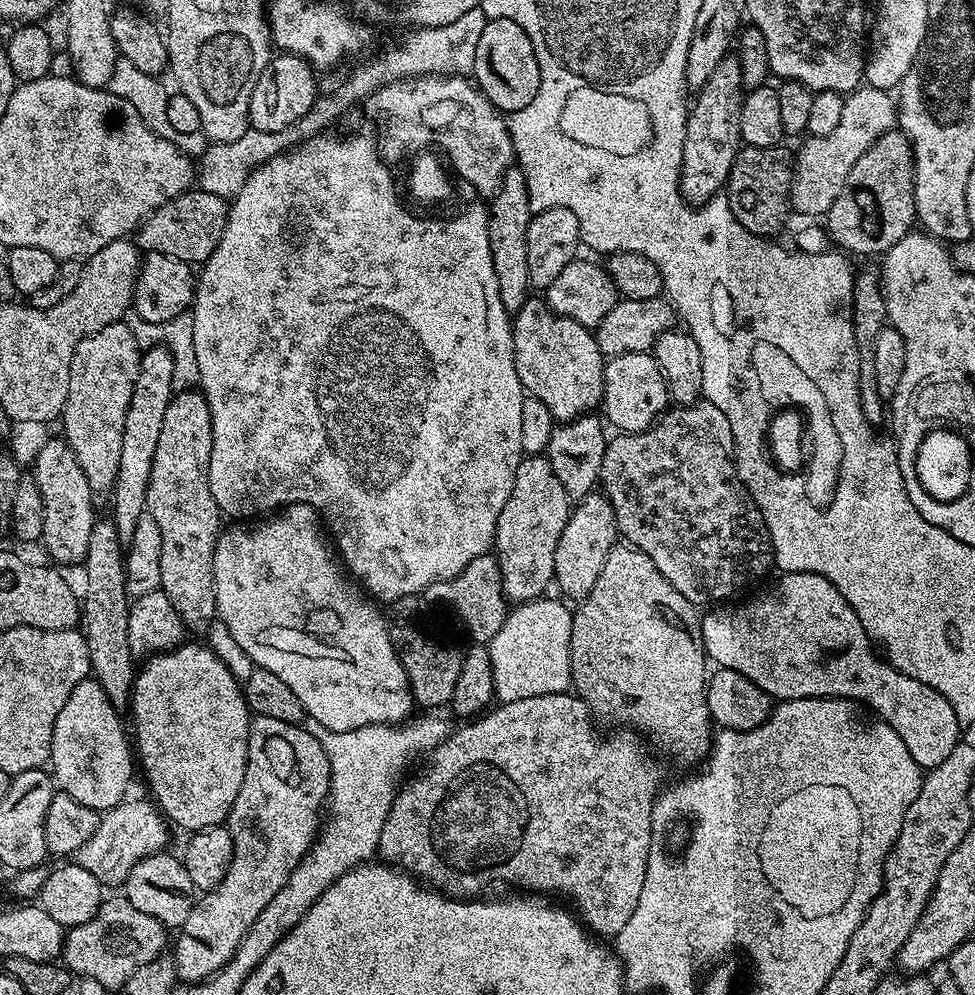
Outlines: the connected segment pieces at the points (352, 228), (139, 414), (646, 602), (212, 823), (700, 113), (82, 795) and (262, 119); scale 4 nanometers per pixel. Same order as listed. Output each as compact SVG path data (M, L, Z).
M321 134L311 140L305 140L287 154L275 156L272 160L267 160L264 164L252 169L245 184L230 200L226 230L222 230L222 242L218 242L214 254L210 254L208 261L199 269L196 295L190 315L194 326L194 358L198 358L198 374L200 375L198 388L204 393L206 402L210 406L212 419L212 449L208 463L210 494L214 502L218 502L221 513L225 517L260 518L265 514L287 508L289 504L309 504L315 512L320 513L320 519L334 541L335 551L343 567L359 581L365 593L371 594L380 601L400 600L403 596L414 595L415 592L416 595L423 593L424 589L429 588L434 582L449 580L462 574L462 570L466 570L469 562L474 562L474 558L485 555L493 547L498 514L502 514L502 506L506 506L506 498L510 498L510 490L514 490L516 471L525 455L522 450L522 402L526 393L518 378L518 370L514 366L512 321L509 312L502 306L502 294L498 294L498 278L494 278L494 258L490 250L490 234L488 233L488 212L482 212L480 208L472 208L472 211L468 212L463 219L446 224L421 223L410 219L410 216L405 215L405 211L402 210L401 204L396 204L396 199L392 195L395 183L388 179L384 168L380 168L375 144L376 140L368 136L352 136L349 140L335 140L328 134Z
M163 346L145 347L134 382L134 394L130 394L126 422L122 422L122 459L118 462L118 478L114 480L110 493L110 519L117 528L117 538L124 546L134 538L138 518L146 514L146 490L150 486L150 470L154 470L154 450L158 446L158 437L162 435L166 406L170 406L173 395L174 358Z
M617 542L602 566L602 574L598 574L598 582L594 582L594 590L579 601L572 613L569 666L575 695L586 702L597 721L605 720L649 741L652 739L670 759L680 764L699 765L712 751L714 725L706 691L710 668L704 665L701 617L696 612L694 605L662 578L662 570L642 550L627 542Z
M181 643L180 647L172 648L168 652L152 654L139 665L132 684L131 709L132 724L130 720L130 732L134 737L134 752L138 757L138 764L144 767L144 776L152 787L151 799L158 805L161 813L173 825L180 828L188 828L189 833L197 832L203 828L214 828L223 825L228 819L230 810L234 806L234 798L238 798L238 790L242 790L242 782L246 774L246 762L248 761L248 726L250 713L248 704L244 700L244 689L241 681L236 681L236 676L211 652L200 644Z
M729 54L714 66L710 78L695 93L696 101L691 101L688 109L688 121L684 127L684 141L682 142L682 170L680 171L680 193L685 201L693 206L699 206L711 200L727 185L728 175L734 166L734 158L740 153L742 141L742 102L746 95L744 87L744 75L740 69L740 57Z
M89 678L74 686L70 698L66 698L66 706L58 714L58 722L54 722L50 772L55 787L70 794L74 802L82 802L82 806L90 806L101 814L129 795L134 752L125 721L123 724L120 720L123 720L121 713L110 704L102 686Z
M289 52L273 55L266 70L258 78L258 86L254 86L254 94L250 98L248 123L251 127L264 131L278 131L283 127L296 123L314 104L318 93L316 86L317 69L307 60Z

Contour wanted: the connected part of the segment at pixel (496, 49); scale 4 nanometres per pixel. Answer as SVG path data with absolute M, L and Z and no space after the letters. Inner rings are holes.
M510 18L488 20L474 53L471 75L476 87L499 113L511 114L522 110L522 106L530 106L530 102L534 102L534 94L538 94L540 75L538 58L534 58L534 46L530 46L526 30Z

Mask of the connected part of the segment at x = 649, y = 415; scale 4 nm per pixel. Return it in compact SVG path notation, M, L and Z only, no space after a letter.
M631 352L611 357L604 365L602 416L621 433L645 432L659 421L669 407L668 387L658 370L658 362L646 352Z

